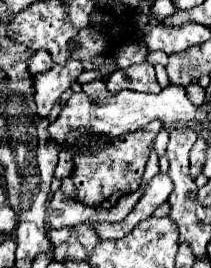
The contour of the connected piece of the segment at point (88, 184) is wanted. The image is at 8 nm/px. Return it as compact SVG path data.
M152 121L148 127L138 129L134 133L126 133L122 137L112 139L102 151L94 153L76 153L74 155L74 171L72 181L76 185L76 199L90 207L100 207L106 199L110 199L114 193L130 195L140 187L144 167L150 155L150 143L154 141L158 129L162 129L160 121Z

